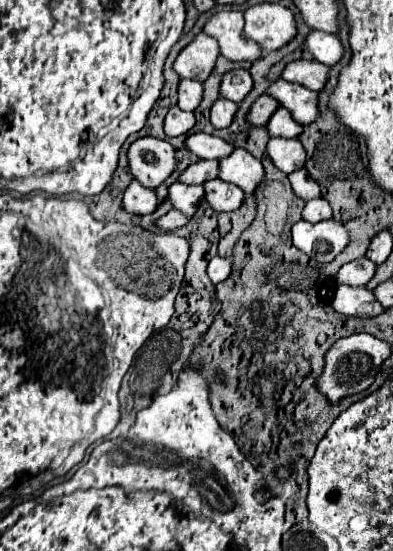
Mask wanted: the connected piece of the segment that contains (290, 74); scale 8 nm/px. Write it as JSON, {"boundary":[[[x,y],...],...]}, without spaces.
{"boundary":[[[293,61],[285,67],[283,79],[289,83],[299,83],[311,91],[321,91],[327,83],[329,67],[317,61]]]}

